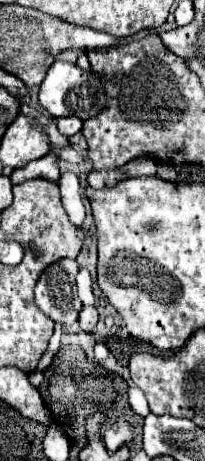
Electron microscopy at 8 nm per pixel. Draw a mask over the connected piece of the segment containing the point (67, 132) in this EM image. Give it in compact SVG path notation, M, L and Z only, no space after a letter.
M61 117L61 119L57 119L57 127L59 127L61 135L71 137L71 135L75 135L75 133L81 131L83 121L77 119L77 117Z

